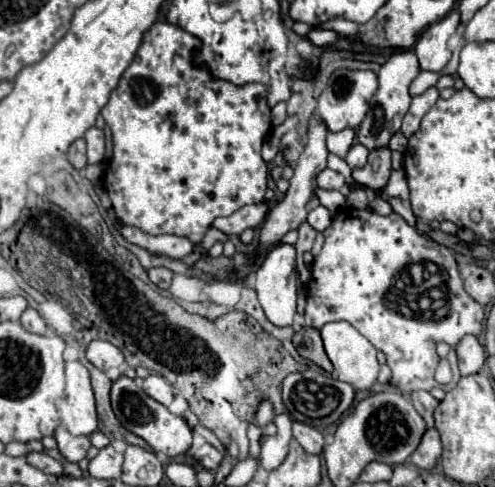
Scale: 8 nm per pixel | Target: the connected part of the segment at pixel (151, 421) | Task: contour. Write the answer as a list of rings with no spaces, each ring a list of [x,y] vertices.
[[[119,377],[111,389],[111,405],[113,405],[113,411],[115,411],[117,419],[121,421],[121,425],[125,429],[129,429],[131,433],[139,435],[141,439],[145,439],[145,443],[155,453],[163,453],[167,457],[181,457],[181,455],[189,453],[191,443],[193,443],[193,433],[191,433],[187,421],[183,417],[169,413],[167,407],[163,407],[161,403],[151,399],[137,385],[137,381],[133,381],[129,377]]]

